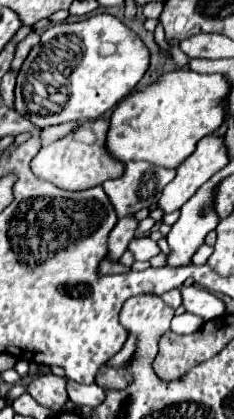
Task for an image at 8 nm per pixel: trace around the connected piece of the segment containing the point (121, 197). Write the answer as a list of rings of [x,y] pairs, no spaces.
[[[129,162],[125,174],[103,184],[117,218],[135,214],[141,208],[153,208],[163,188],[175,178],[175,170],[157,168],[147,162]]]

